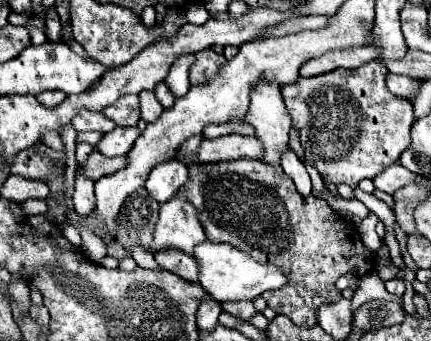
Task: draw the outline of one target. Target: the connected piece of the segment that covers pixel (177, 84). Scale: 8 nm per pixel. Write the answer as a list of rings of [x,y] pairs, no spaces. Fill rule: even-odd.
[[[184,55],[184,57],[178,57],[172,67],[170,67],[170,73],[166,75],[164,83],[168,85],[168,89],[172,91],[174,97],[184,97],[190,89],[190,81],[188,81],[188,69],[194,61],[194,55]]]

